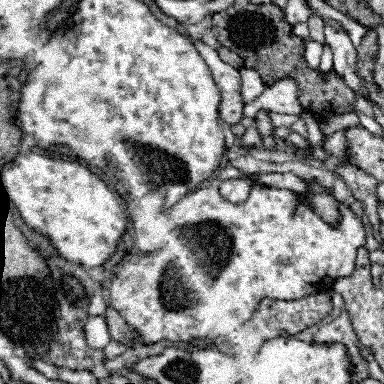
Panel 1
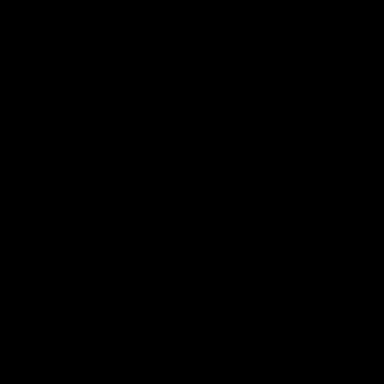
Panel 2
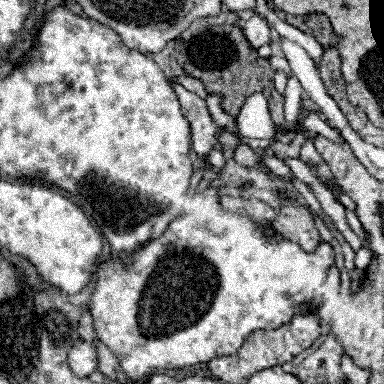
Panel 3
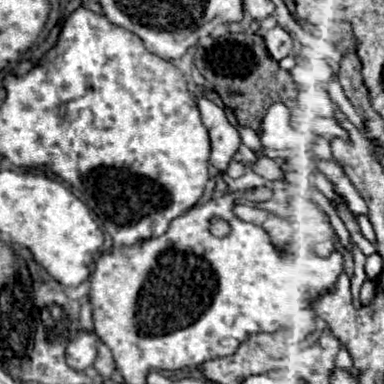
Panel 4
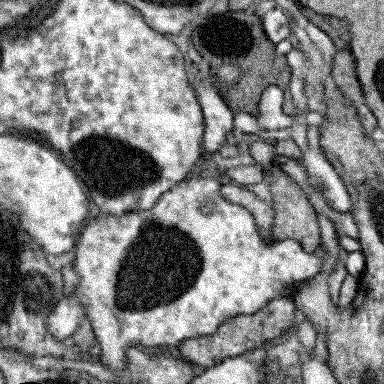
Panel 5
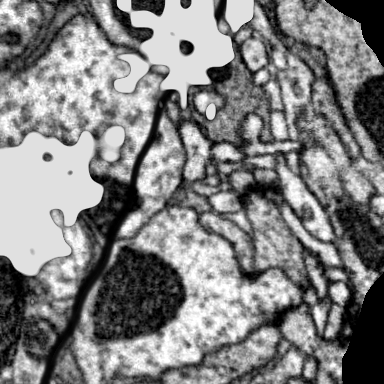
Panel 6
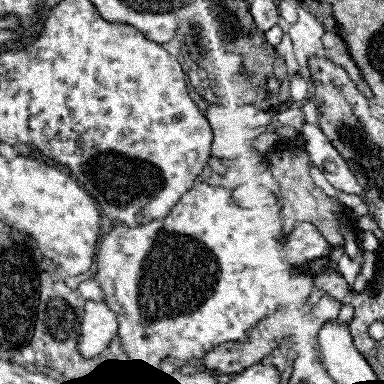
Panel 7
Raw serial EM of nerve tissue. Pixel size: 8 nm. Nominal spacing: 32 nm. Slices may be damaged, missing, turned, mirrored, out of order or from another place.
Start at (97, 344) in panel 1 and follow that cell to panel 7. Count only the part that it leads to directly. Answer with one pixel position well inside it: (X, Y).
(101, 326)

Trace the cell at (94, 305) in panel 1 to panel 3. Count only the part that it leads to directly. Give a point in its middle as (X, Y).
(87, 331)

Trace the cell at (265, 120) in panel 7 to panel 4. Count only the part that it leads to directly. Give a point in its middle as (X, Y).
(250, 139)

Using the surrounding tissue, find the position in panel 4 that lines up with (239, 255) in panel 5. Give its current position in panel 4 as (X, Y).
(254, 275)

